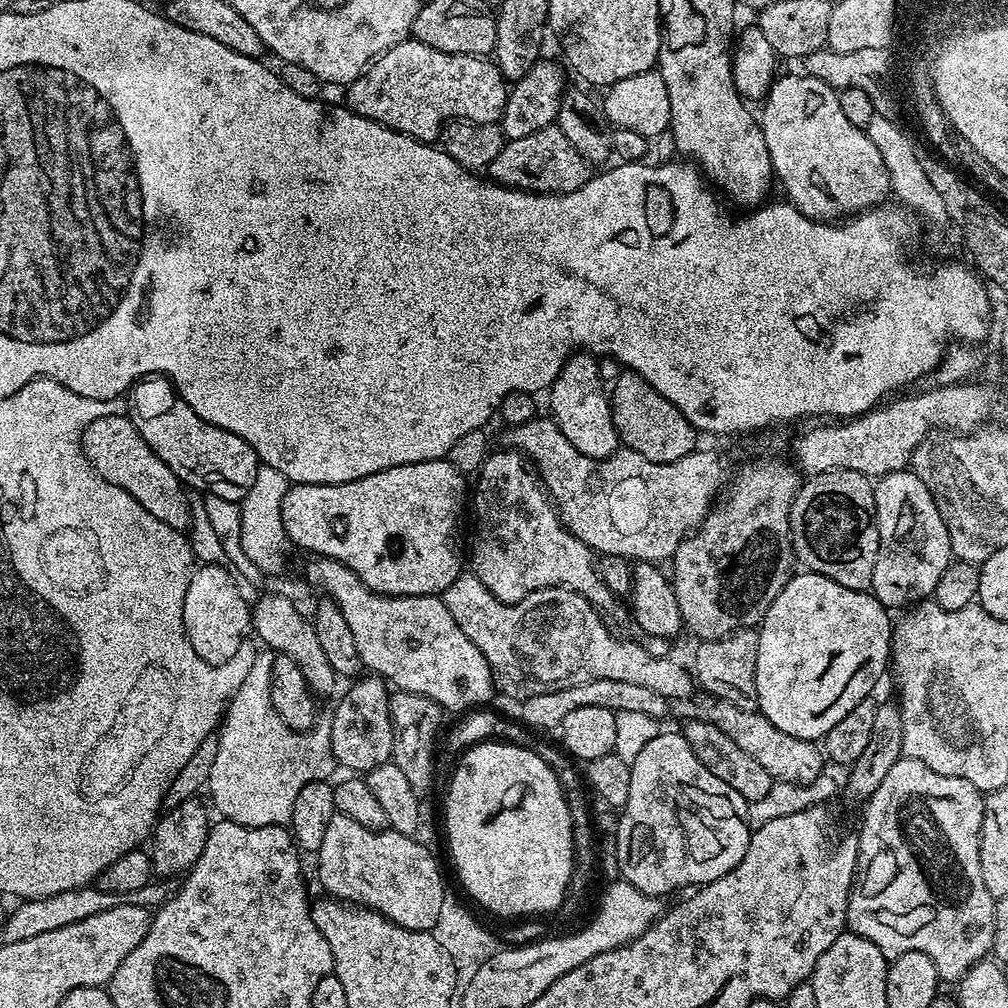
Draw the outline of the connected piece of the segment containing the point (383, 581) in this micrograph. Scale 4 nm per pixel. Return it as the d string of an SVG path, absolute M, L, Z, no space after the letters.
M445 458L442 460L427 460L426 462L414 462L406 466L394 466L382 470L378 474L370 474L366 478L358 478L354 482L342 482L341 484L292 484L289 487L286 498L282 498L282 526L293 545L296 544L306 551L312 552L317 557L326 560L337 560L346 565L370 590L374 590L379 596L440 596L459 578L462 571L460 565L460 515L466 512L466 492L464 496L465 473Z

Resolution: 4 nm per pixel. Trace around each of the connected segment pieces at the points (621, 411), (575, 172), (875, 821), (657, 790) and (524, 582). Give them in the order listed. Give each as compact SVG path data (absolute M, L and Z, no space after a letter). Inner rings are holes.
M624 370L621 373L616 385L610 388L612 417L621 445L659 464L678 462L678 458L686 458L686 454L697 451L698 433L682 410L678 410L674 402L662 398L662 394L651 388L637 372Z
M555 126L537 130L535 134L529 134L527 138L514 138L504 145L502 154L490 162L486 169L487 179L495 184L503 184L505 188L521 188L524 192L546 192L559 194L561 192L573 192L594 175L593 165L589 164L574 146L570 146L570 138L562 134L562 130Z
M902 758L898 762L894 762L894 767L886 773L882 786L878 786L878 790L874 790L874 794L868 797L863 808L864 821L860 824L860 832L858 831L856 877L852 883L850 898L848 899L847 931L874 942L874 946L878 946L878 950L882 950L882 954L889 958L910 954L911 952L926 954L934 962L941 981L960 981L979 960L985 959L991 953L992 943L994 942L996 901L993 900L990 890L986 890L986 885L982 883L982 865L978 862L984 796L970 782L966 782L966 778L954 778L950 774L938 774L938 770L930 770L930 766L926 766L922 762Z
M661 731L659 736L655 736L654 739L639 752L638 758L634 758L634 762L631 766L630 798L626 798L626 806L619 813L620 825L618 826L618 866L620 867L620 876L623 877L623 879L633 884L638 890L645 892L647 896L664 898L667 892L672 892L675 888L684 888L687 884L703 886L714 882L718 878L722 878L722 874L734 870L734 866L738 866L738 862L742 862L742 854L746 854L746 846L748 845L750 835L750 827L748 824L749 801L744 800L742 794L738 794L738 790L726 786L726 782L722 782L722 778L710 774L708 767L698 758L698 754L694 754L690 742L686 742L686 738L683 734L679 731Z
M507 450L493 451L480 467L476 480L476 493L471 493L470 508L476 511L476 537L472 540L472 564L470 571L504 604L516 604L522 598L534 594L543 588L567 586L580 592L597 609L612 608L618 603L617 597L602 582L597 557L588 548L570 534L560 521L552 497L544 489L544 483L536 475L527 456L523 452Z

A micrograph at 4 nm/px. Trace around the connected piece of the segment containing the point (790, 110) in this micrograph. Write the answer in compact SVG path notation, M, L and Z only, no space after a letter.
M807 74L800 76L777 75L772 89L762 101L764 109L758 112L760 129L770 150L770 162L775 179L784 187L787 199L811 220L840 222L868 209L883 205L889 199L890 187L886 162L878 147L868 137L867 131L849 122L838 106L837 89L826 86L818 78Z

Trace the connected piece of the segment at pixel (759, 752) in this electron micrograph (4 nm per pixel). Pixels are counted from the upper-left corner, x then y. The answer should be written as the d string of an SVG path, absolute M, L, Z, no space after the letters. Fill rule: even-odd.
M704 698L700 704L699 715L709 720L718 730L726 730L731 738L744 753L750 754L754 762L759 762L762 770L772 776L773 781L786 783L808 784L814 782L825 771L826 757L819 743L802 738L794 738L794 734L785 734L778 730L770 718L763 716L759 710L739 708L725 700Z

